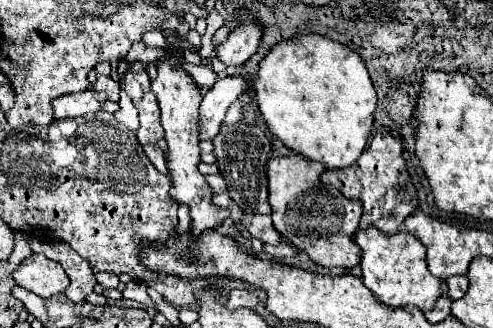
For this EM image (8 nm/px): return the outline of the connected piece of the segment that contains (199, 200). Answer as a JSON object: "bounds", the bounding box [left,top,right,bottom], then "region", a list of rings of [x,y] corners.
{"bounds":[151,51,229,237],"region":[[[167,51],[167,55],[157,63],[157,79],[151,81],[151,89],[157,95],[159,107],[161,107],[161,125],[165,129],[165,141],[167,141],[167,169],[171,173],[173,187],[169,195],[177,203],[185,203],[191,207],[191,233],[197,237],[205,229],[215,229],[221,225],[229,211],[223,207],[215,207],[211,203],[213,191],[207,185],[205,177],[199,173],[197,165],[201,161],[201,149],[199,149],[199,105],[203,101],[201,89],[195,83],[195,79],[183,69],[183,55],[181,51]]]}

